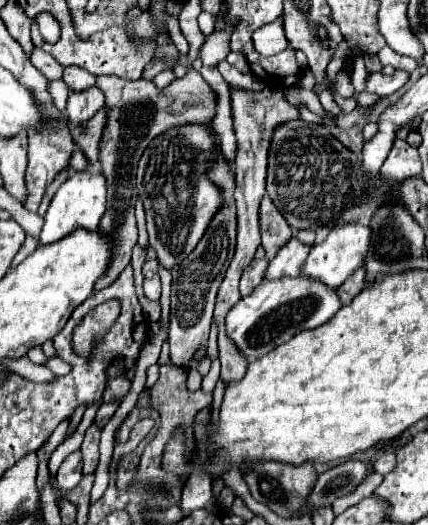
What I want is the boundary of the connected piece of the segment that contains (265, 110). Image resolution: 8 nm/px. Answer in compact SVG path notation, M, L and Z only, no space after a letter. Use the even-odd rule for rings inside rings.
M234 88L232 90L232 118L234 118L234 130L236 130L236 138L238 138L238 154L236 154L236 216L238 216L238 244L236 244L236 254L234 260L226 272L224 282L220 284L218 290L218 298L216 298L216 310L214 310L214 318L218 322L218 346L220 346L220 362L222 362L222 378L224 382L230 380L238 380L242 378L248 362L246 358L242 358L242 354L238 354L238 350L234 350L234 346L230 346L230 340L226 338L226 334L222 334L222 322L224 322L224 314L240 300L240 292L238 292L238 280L242 270L252 262L256 248L260 246L260 230L258 230L258 202L266 190L266 166L268 166L268 150L270 150L270 140L274 130L280 124L286 124L290 120L298 120L300 112L290 106L284 100L282 90L274 90L274 88L264 88L262 92L250 92L250 90L242 90L242 88Z

